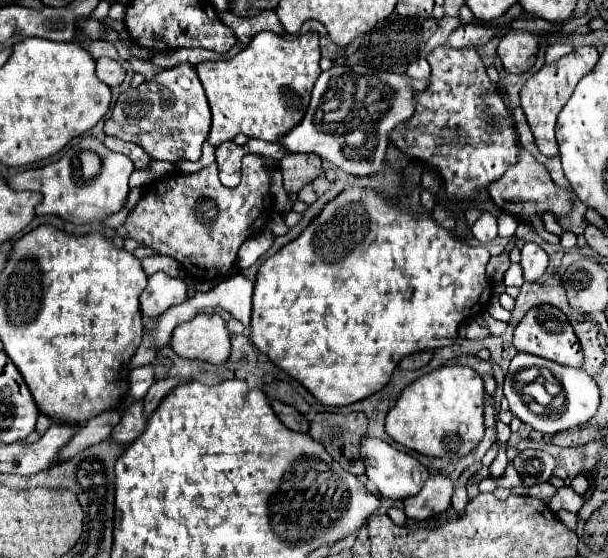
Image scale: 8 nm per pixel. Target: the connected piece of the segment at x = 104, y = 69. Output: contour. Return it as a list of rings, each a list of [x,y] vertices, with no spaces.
[[[101,57],[97,61],[97,77],[103,83],[107,83],[109,87],[117,87],[125,79],[125,69],[123,69],[123,65],[119,61],[109,59],[109,57]]]

